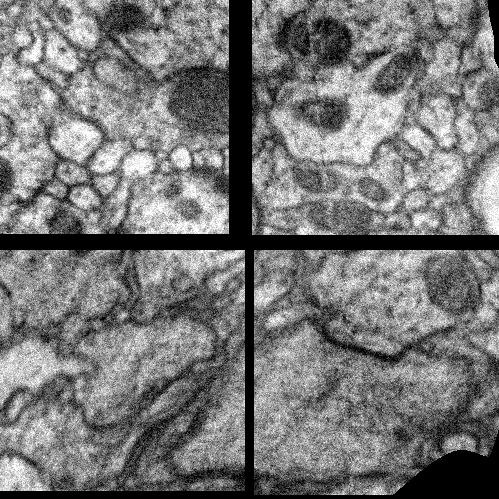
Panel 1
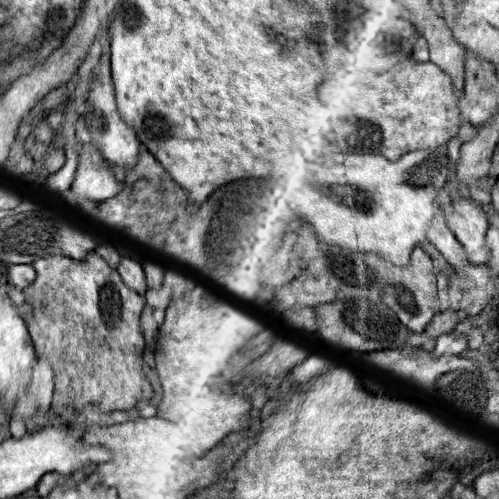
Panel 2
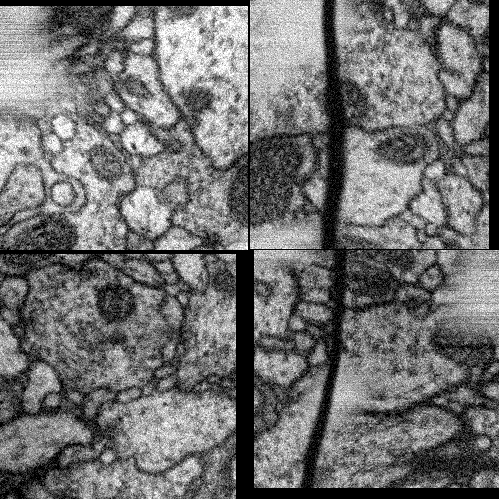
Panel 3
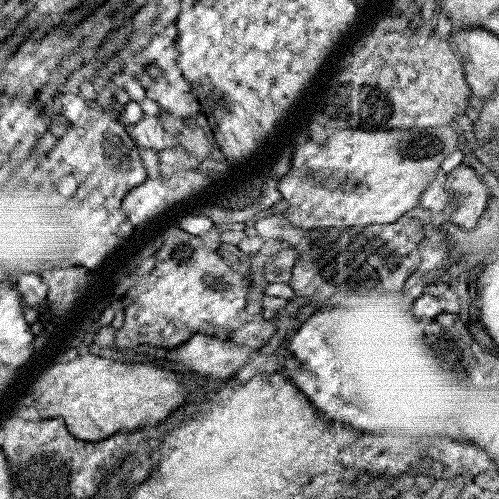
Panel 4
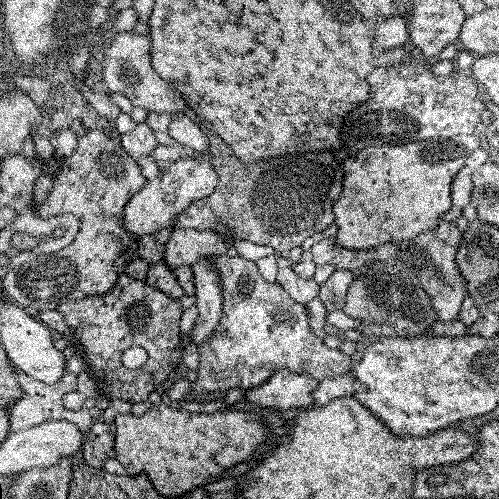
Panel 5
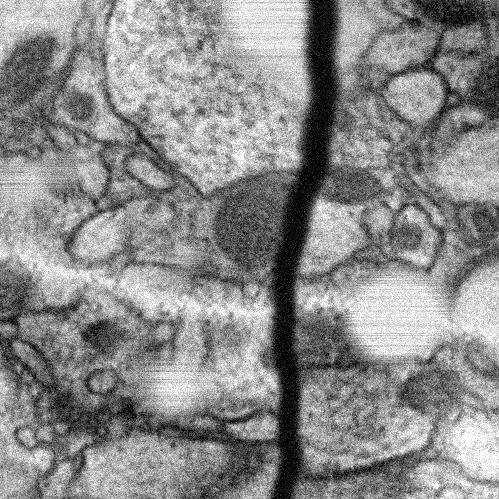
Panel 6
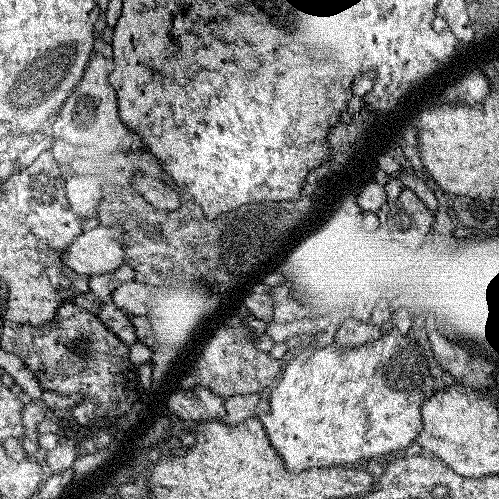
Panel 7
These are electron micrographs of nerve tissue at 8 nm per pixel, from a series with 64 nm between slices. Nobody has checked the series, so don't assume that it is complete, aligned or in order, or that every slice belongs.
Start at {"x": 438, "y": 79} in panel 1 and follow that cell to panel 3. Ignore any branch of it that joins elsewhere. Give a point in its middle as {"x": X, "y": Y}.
{"x": 474, "y": 113}

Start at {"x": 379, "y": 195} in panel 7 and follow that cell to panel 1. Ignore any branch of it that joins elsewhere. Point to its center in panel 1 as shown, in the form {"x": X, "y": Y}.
{"x": 415, "y": 136}

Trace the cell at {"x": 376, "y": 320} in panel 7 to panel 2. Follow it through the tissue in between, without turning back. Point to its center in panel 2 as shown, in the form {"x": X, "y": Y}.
{"x": 443, "y": 323}

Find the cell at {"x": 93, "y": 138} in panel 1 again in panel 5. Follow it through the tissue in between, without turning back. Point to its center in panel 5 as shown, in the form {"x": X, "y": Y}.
{"x": 156, "y": 206}

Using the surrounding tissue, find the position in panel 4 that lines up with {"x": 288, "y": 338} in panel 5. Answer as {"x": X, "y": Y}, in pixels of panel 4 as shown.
{"x": 220, "y": 306}

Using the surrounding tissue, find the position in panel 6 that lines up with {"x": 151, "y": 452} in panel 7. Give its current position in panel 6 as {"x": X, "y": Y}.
{"x": 204, "y": 478}

